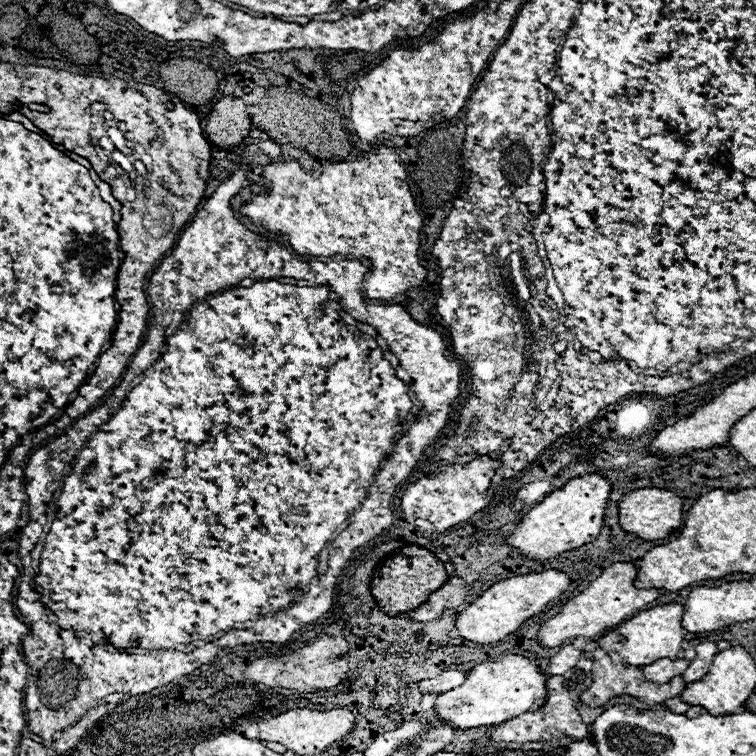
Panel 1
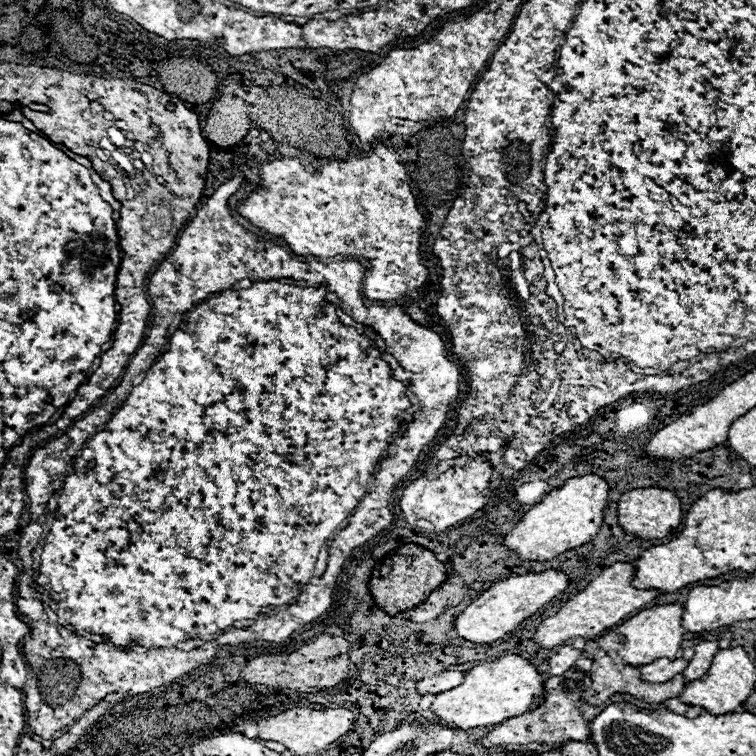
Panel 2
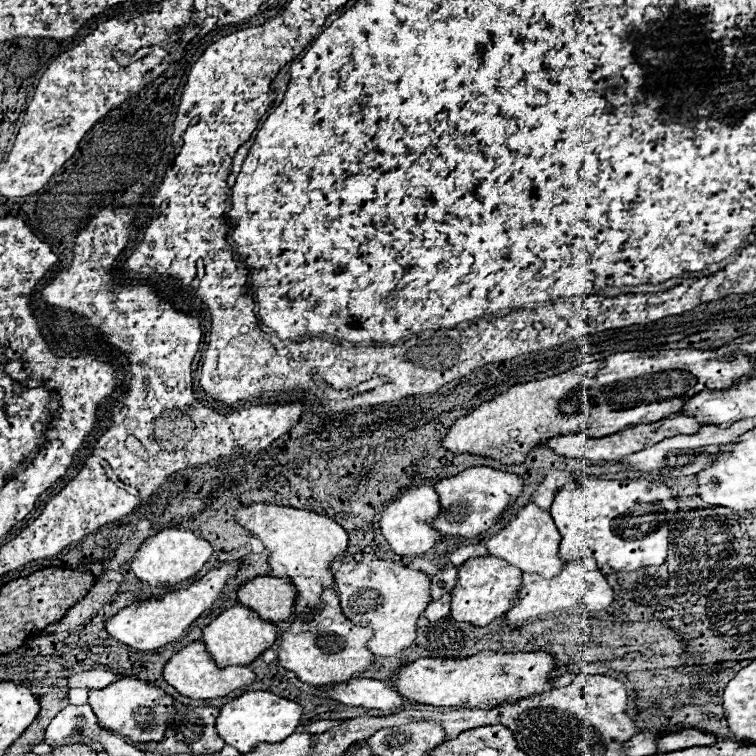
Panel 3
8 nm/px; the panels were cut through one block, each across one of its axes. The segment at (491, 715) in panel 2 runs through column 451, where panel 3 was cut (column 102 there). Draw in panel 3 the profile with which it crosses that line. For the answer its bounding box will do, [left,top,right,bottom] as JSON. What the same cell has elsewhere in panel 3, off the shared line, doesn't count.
[88,676,176,742]

